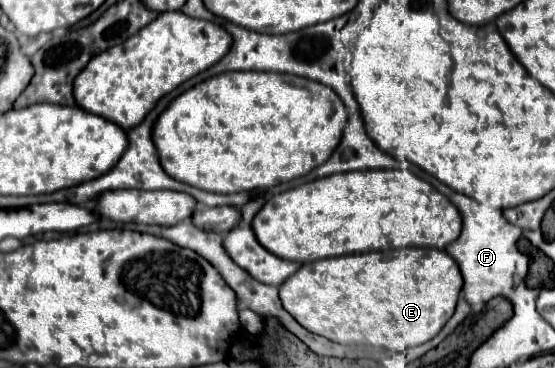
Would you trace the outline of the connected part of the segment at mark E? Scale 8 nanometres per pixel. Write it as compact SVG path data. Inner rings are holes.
M404 247L404 249L388 249L386 253L382 251L372 251L372 253L356 253L356 255L340 255L340 257L328 257L328 259L320 259L320 261L312 261L312 263L304 263L292 277L288 277L288 281L284 281L280 285L280 299L282 299L282 307L308 331L314 331L316 335L324 335L326 339L334 341L334 343L346 343L346 345L372 345L372 347L384 347L390 351L406 351L408 347L416 347L422 345L430 339L434 339L440 329L444 327L444 323L454 315L456 303L458 303L458 295L462 289L462 275L458 269L458 263L440 249L430 249L430 247Z

